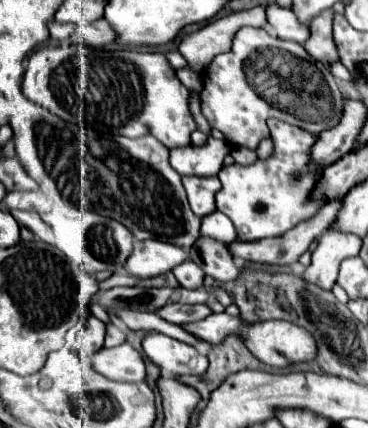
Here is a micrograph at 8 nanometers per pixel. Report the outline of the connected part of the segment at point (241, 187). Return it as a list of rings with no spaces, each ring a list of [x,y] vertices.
[[[270,119],[268,127],[274,141],[274,155],[270,159],[258,159],[248,167],[236,163],[226,165],[218,173],[222,189],[216,193],[216,207],[232,219],[240,241],[258,241],[264,235],[278,237],[296,227],[300,221],[312,219],[312,215],[316,215],[316,211],[324,205],[320,201],[310,201],[308,197],[314,189],[314,183],[318,181],[318,177],[312,177],[308,171],[310,147],[318,135],[312,135],[278,119]]]

